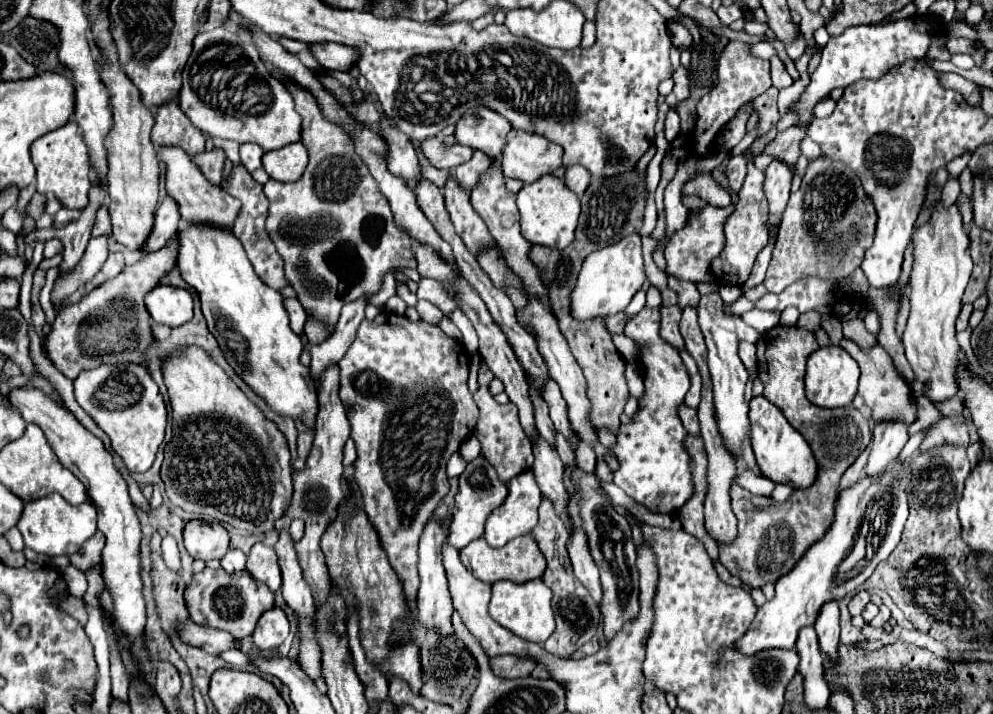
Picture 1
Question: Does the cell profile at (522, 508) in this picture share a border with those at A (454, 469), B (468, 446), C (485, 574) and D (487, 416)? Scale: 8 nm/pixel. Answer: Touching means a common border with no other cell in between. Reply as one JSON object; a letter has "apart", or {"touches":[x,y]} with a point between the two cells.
{"A":"apart","B":"apart","C":{"touches":[505,543]},"D":{"touches":[518,474]}}

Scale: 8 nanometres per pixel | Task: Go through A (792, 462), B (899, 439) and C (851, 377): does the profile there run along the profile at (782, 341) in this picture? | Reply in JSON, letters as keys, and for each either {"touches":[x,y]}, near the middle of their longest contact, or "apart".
{"A":{"touches":[801,436]},"B":{"touches":[870,436]},"C":{"touches":[804,388]}}

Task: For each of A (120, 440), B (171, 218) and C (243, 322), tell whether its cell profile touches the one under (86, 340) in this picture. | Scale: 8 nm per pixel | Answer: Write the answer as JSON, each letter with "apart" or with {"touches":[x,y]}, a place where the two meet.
{"A":{"touches":[112,363]},"B":{"touches":[163,245]},"C":{"touches":[178,248]}}

